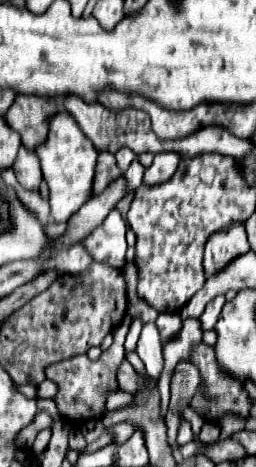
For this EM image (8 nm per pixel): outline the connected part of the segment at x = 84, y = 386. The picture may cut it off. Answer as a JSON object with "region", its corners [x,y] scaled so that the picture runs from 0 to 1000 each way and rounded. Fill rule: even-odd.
{"region":[[[492,677],[477,685],[477,694],[445,702],[438,709],[441,734],[426,747],[398,754],[398,762],[383,771],[352,771],[336,758],[305,758],[305,762],[281,762],[266,771],[219,775],[180,788],[180,805],[195,801],[195,814],[211,814],[227,822],[227,844],[211,848],[211,857],[250,895],[344,899],[367,887],[406,882],[414,839],[461,827],[453,797],[461,797],[469,775],[484,771],[484,732],[500,702],[508,702],[508,677]],[[438,792],[445,792],[445,809],[438,809]]]}

